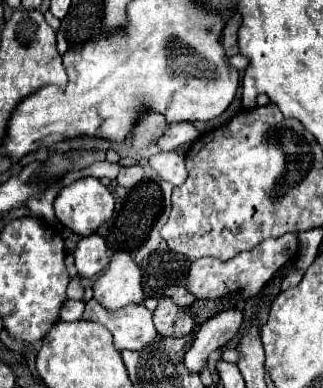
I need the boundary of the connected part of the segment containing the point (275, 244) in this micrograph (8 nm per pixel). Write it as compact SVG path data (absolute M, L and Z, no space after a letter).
M286 233L278 239L266 239L260 245L256 245L252 251L240 253L238 257L230 261L218 261L212 257L202 257L190 263L188 269L188 283L186 291L192 293L196 299L220 299L230 293L240 293L244 299L256 297L262 287L276 275L280 267L284 267L290 259L298 255L298 237L294 233Z

